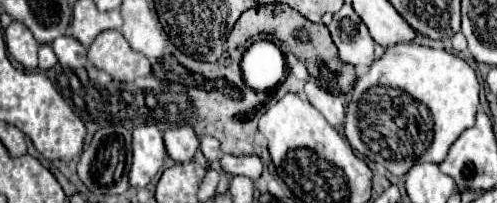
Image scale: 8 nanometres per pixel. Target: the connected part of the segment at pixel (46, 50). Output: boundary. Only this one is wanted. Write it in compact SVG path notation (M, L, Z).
M40 45L40 69L42 71L48 71L50 67L54 67L58 63L58 59L56 59L56 55L54 55L54 51L52 51L52 47L50 45Z

